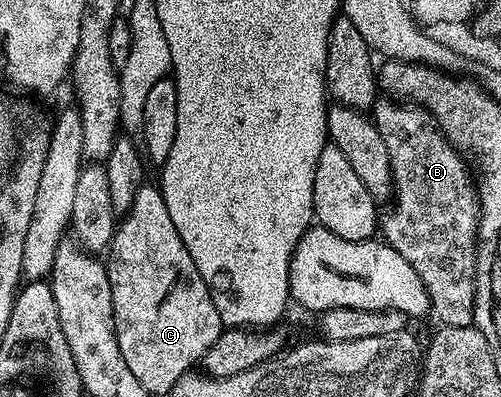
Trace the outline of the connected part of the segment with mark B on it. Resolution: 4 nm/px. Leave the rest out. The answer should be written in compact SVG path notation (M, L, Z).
M380 98L370 109L370 119L378 134L382 134L382 142L386 142L394 189L392 209L378 220L383 243L398 250L398 254L418 270L418 278L422 278L430 294L431 315L436 315L443 327L473 327L476 319L476 228L480 225L480 197L473 173L427 108Z

